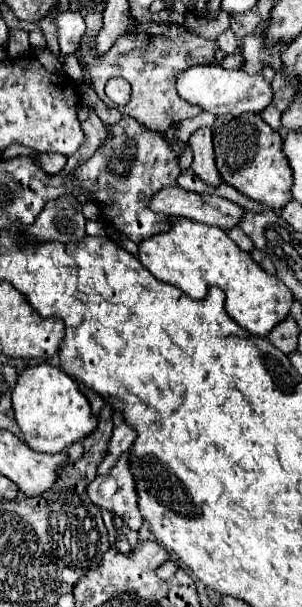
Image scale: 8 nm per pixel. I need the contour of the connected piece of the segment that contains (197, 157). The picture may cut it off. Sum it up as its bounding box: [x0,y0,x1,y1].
[187,128,221,185]

